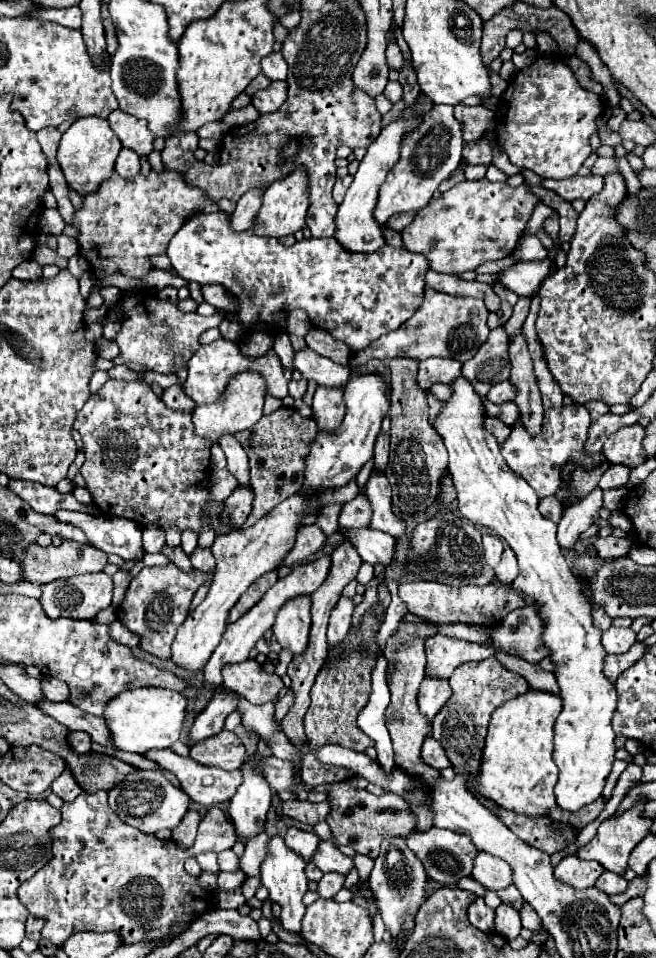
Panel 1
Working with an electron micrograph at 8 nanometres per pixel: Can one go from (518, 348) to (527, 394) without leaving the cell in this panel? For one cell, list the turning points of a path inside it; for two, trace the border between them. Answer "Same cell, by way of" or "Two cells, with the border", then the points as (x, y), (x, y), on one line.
Same cell, by way of (524, 385)

